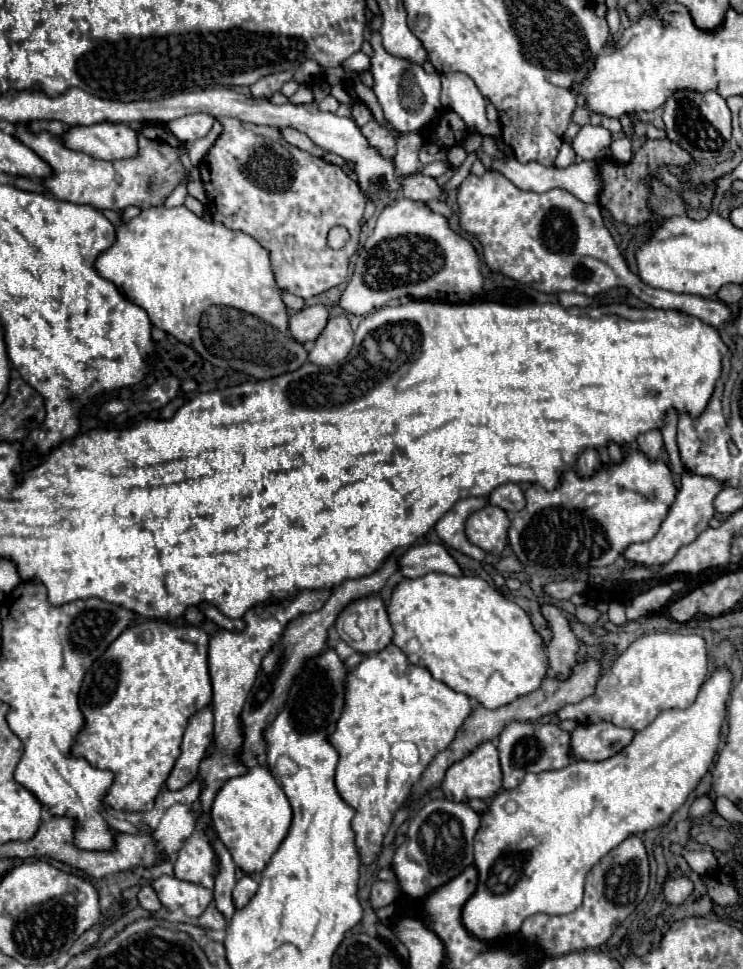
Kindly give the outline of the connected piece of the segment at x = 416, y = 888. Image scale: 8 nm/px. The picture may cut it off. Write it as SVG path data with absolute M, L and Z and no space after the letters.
M448 799L428 801L410 821L406 843L402 843L392 861L392 869L404 893L414 899L426 897L474 863L474 835L480 829L480 815L468 803Z

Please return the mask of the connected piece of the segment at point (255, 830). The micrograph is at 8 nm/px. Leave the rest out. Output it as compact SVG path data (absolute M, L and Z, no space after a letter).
M254 765L244 775L228 779L218 789L210 807L210 817L218 839L228 847L236 865L244 873L258 875L284 841L292 823L292 807L268 767Z

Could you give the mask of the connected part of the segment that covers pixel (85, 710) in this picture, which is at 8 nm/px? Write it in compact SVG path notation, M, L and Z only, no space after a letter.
M160 619L130 625L86 671L78 697L84 727L74 739L70 755L82 757L90 765L114 773L114 781L104 795L106 807L122 811L150 811L154 807L160 789L180 757L182 735L188 719L212 703L208 639L208 633L200 627L178 627Z

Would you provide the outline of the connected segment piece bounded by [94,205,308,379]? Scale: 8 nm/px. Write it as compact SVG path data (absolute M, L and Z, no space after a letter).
M184 205L142 209L138 217L124 221L116 231L114 245L96 257L94 269L118 289L122 287L124 295L148 313L152 325L190 345L216 367L248 373L254 379L270 379L308 363L304 347L290 337L288 309L276 287L268 251L250 235L204 221Z

